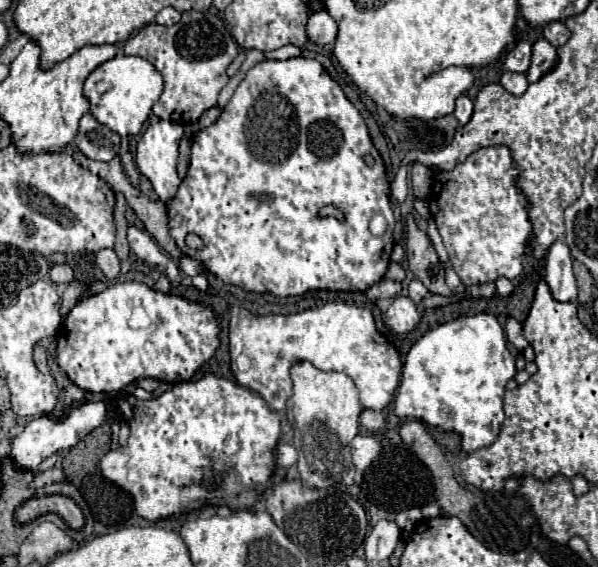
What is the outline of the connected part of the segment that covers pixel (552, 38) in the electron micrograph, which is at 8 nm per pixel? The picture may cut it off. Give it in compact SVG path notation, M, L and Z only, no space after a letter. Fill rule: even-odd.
M556 21L544 27L544 35L546 35L546 41L550 41L554 47L562 47L570 39L570 29L566 27L564 21Z

